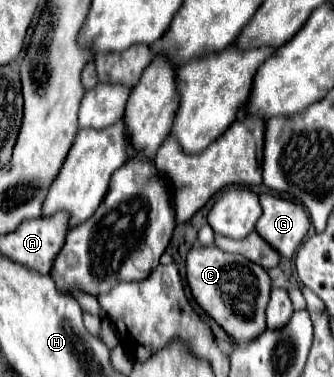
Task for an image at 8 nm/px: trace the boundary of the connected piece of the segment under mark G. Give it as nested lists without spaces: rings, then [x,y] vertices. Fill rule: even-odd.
[[[263,193],[259,195],[263,215],[257,221],[257,233],[269,241],[285,259],[291,259],[303,237],[309,231],[309,215],[303,205],[283,197]]]

